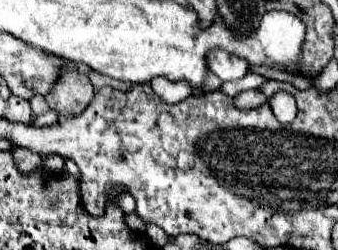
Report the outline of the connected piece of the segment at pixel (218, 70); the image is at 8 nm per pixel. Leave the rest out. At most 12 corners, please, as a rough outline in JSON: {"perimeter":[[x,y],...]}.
{"perimeter":[[223,49],[207,55],[209,69],[223,81],[247,73],[247,61]]}

